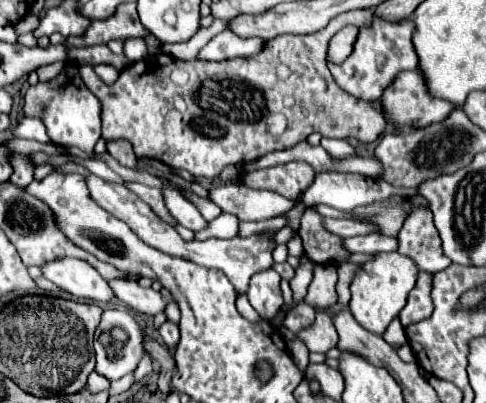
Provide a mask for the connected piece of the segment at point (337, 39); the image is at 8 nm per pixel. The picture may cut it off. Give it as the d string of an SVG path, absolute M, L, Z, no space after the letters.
M344 26L330 42L330 48L328 48L328 60L332 60L334 64L342 62L348 58L348 54L352 52L352 46L356 42L356 36L358 36L358 28L356 26Z

